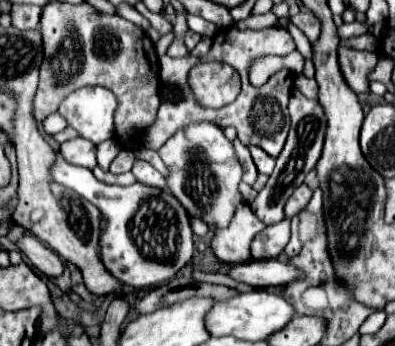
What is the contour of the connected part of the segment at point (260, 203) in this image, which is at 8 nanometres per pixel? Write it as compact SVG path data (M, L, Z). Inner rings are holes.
M294 91L290 97L290 119L292 119L292 127L288 133L288 141L282 149L282 153L276 159L276 169L270 175L266 187L258 193L258 197L252 201L252 211L254 215L264 221L266 225L274 225L276 221L284 219L284 205L286 199L292 195L292 191L304 183L306 173L310 173L314 169L314 165L320 159L322 153L322 145L324 145L324 133L326 133L326 115L322 105L316 99L308 99L304 97L300 91Z

